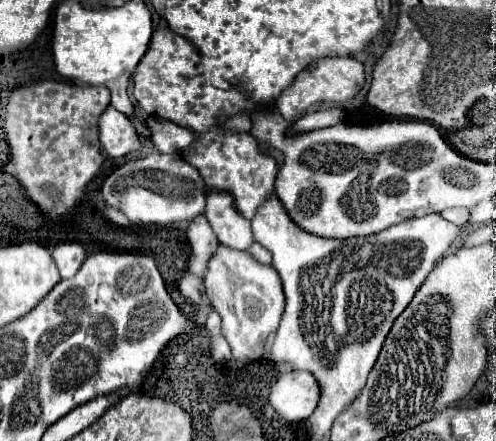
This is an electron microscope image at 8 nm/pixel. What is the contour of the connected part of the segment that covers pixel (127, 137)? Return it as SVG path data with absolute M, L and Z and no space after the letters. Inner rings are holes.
M111 105L99 117L99 141L109 157L123 157L139 147L139 137L131 119Z

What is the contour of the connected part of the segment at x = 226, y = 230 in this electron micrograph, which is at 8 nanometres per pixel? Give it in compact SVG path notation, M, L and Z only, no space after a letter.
M209 191L205 217L223 245L247 251L255 243L251 223L245 217L241 217L241 213L237 213L233 197L229 193Z

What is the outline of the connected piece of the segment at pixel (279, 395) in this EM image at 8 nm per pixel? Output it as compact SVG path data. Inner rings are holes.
M305 371L281 375L269 389L269 403L287 421L303 421L313 413L319 399L317 381Z

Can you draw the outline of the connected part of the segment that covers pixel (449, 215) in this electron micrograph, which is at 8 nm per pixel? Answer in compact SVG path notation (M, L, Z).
M445 209L439 215L443 215L445 219L449 219L451 223L457 223L457 225L465 225L467 219L469 219L469 211L467 209Z

